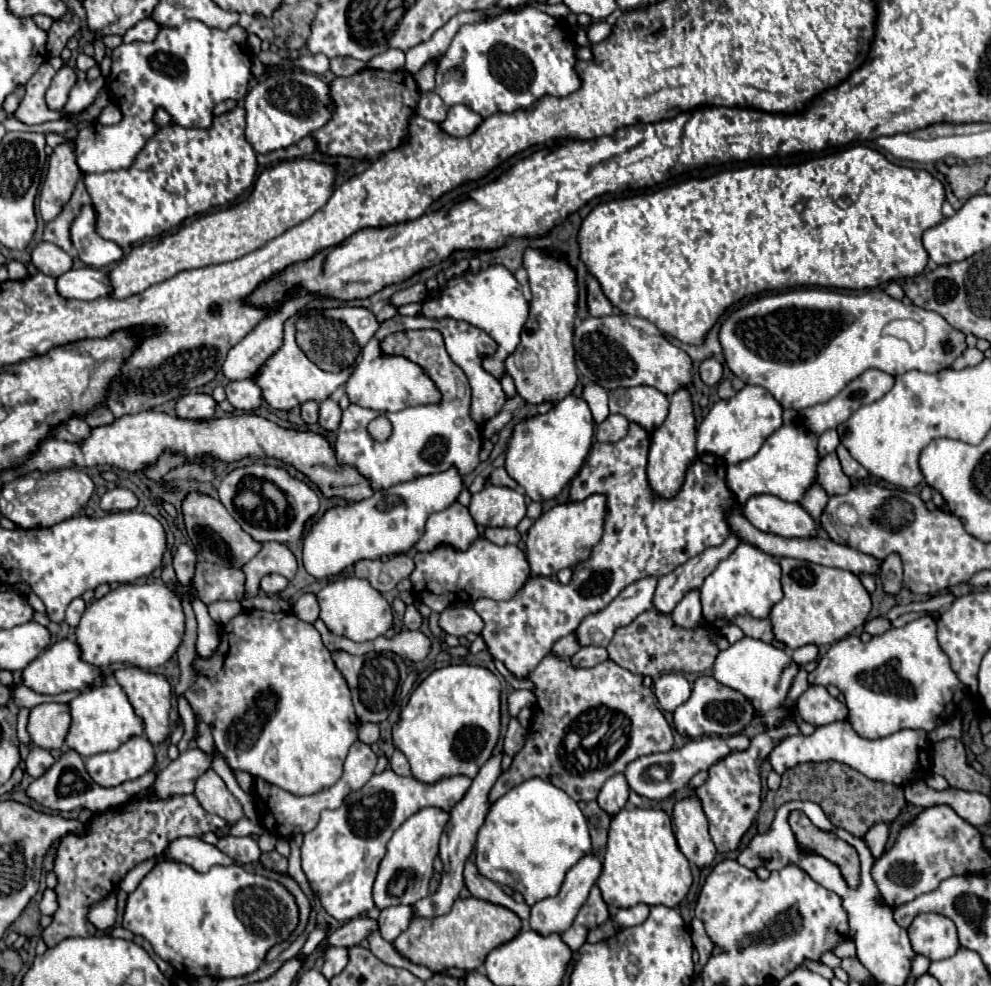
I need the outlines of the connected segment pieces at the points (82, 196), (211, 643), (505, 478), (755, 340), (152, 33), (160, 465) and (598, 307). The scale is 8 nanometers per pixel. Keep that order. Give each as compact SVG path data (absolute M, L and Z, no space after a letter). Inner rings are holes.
M78 182L78 186L76 186L72 198L68 200L68 204L64 206L64 210L52 222L46 224L44 234L42 234L42 240L52 242L52 244L60 246L62 250L70 252L72 250L72 242L70 242L70 220L76 218L76 214L80 212L80 206L82 204L90 204L90 198L88 198L88 192L86 192L84 184Z
M194 594L192 598L192 606L194 606L194 614L198 620L198 642L196 642L196 652L202 658L208 658L208 654L212 654L212 650L216 648L216 642L220 640L220 624L216 624L210 614L206 604Z
M496 468L490 476L488 476L488 482L490 484L496 484L496 486L508 486L508 488L518 488L518 484L506 474L504 468Z
M798 288L776 294L764 294L756 300L750 300L746 306L740 306L728 314L724 324L720 326L718 340L724 350L724 358L728 368L744 380L746 384L764 386L782 408L804 410L834 398L852 378L860 376L868 368L878 368L892 376L904 374L908 370L922 372L940 372L948 368L964 350L966 340L964 334L952 326L940 314L906 304L888 296L884 290L876 288L864 294L842 294L826 288ZM892 320L916 320L926 330L926 344L922 350L912 352L906 342L900 342L890 336L882 336L882 328Z
M146 18L124 34L124 42L152 42L156 38L158 30L160 30L160 26L152 18Z
M164 452L162 456L160 456L160 460L152 466L152 468L146 468L144 470L144 474L148 476L148 478L152 478L152 480L160 480L164 474L168 474L172 468L176 468L176 466L182 466L184 464L184 458L180 458L180 456L174 456L174 454L170 454L170 452Z
M586 276L586 284L588 284L588 308L590 308L590 316L608 316L608 314L612 314L614 306L604 296L598 280L594 276Z

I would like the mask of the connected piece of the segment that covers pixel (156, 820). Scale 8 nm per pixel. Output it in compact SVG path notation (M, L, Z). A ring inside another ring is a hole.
M194 794L172 796L168 800L154 802L140 798L132 800L122 808L96 814L90 820L84 836L68 834L58 844L54 874L58 878L56 894L60 906L54 912L52 924L42 932L42 938L48 944L48 948L56 946L66 938L94 936L96 928L87 920L88 904L106 898L126 876L126 872L132 870L136 864L160 854L168 848L172 840L214 832L216 828L222 828L226 824L228 822L224 818L206 812ZM118 856L122 856L122 862L118 860Z

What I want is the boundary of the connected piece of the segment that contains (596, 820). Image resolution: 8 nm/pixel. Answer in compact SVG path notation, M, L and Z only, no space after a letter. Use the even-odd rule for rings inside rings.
M596 800L592 802L580 802L578 804L582 814L588 820L588 828L590 828L590 836L592 836L592 850L596 854L602 854L606 848L606 840L608 840L608 828L610 828L610 814L606 810L602 810L598 806Z

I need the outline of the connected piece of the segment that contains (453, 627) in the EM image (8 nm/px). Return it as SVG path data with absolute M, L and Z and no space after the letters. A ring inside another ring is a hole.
M468 604L448 606L440 614L438 624L446 634L452 634L452 636L458 636L458 638L466 636L468 630L482 630L484 628L484 620Z

